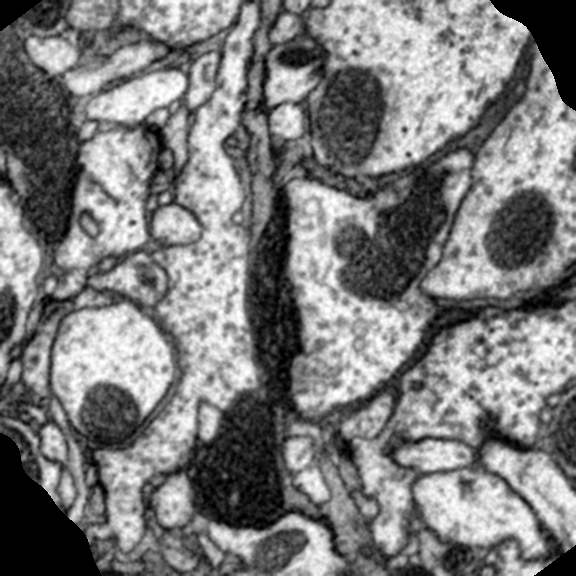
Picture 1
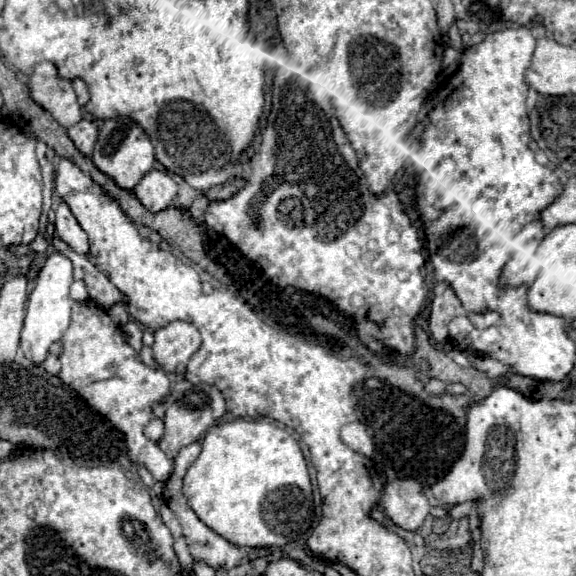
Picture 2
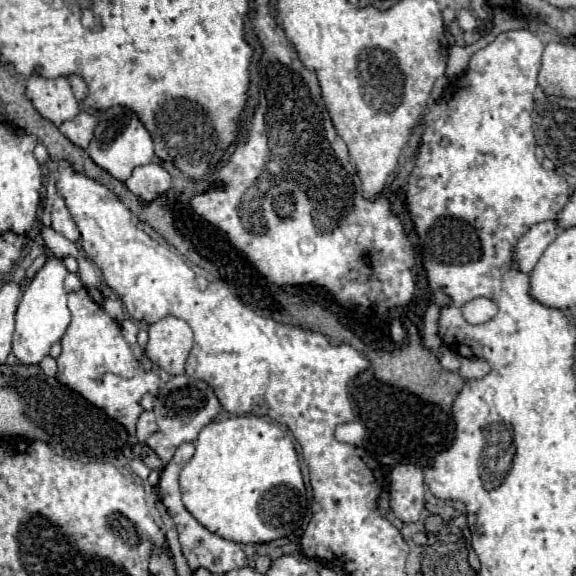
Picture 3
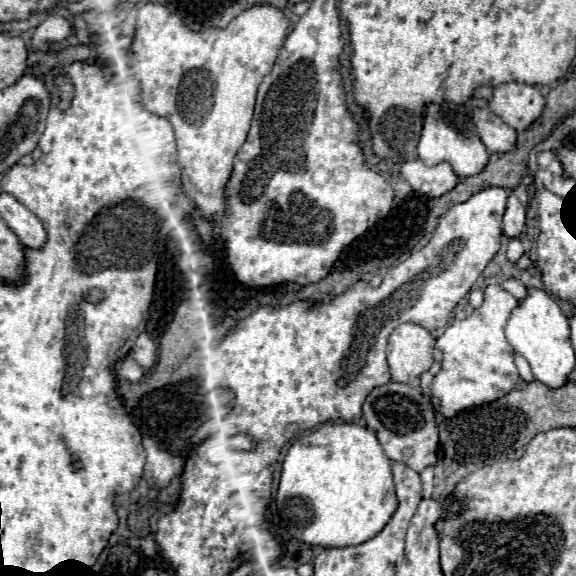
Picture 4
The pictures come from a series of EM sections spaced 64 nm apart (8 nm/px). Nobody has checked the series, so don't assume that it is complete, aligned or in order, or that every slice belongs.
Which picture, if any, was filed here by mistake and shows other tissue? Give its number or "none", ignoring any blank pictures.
none

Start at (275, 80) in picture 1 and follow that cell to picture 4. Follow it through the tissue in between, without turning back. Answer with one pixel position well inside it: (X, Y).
(448, 135)

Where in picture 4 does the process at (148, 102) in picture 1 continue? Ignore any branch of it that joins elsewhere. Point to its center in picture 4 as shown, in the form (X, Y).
(536, 329)

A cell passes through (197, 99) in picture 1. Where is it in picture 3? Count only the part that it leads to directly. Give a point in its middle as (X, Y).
(62, 222)

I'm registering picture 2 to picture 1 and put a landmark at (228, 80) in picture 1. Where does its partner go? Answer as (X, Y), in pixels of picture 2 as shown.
(90, 216)

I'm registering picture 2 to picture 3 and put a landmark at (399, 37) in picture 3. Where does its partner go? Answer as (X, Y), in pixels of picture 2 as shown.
(394, 33)

